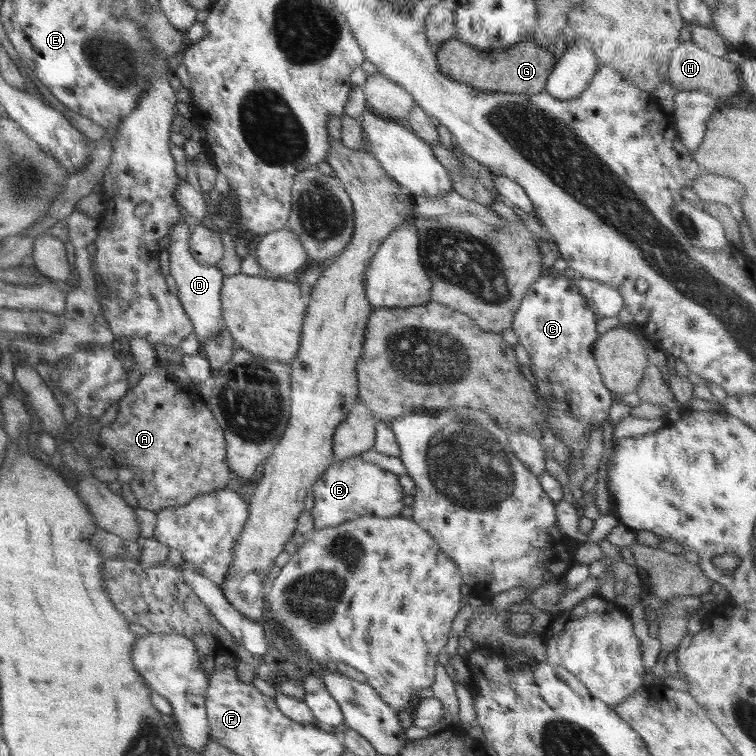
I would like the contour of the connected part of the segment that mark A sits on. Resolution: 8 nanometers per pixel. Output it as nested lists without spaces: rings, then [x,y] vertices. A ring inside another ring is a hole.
[[[164,370],[144,371],[135,387],[118,401],[119,409],[114,423],[100,430],[99,445],[116,452],[116,458],[124,458],[124,466],[132,470],[134,479],[130,488],[141,509],[158,513],[168,507],[182,506],[192,498],[218,493],[233,486],[232,470],[227,462],[227,444],[222,429],[218,426],[207,401],[195,389],[181,391],[166,378]]]

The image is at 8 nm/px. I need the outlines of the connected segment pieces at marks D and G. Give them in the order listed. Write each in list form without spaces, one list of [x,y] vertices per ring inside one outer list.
[[[178,219],[174,227],[170,229],[170,274],[174,277],[178,286],[177,297],[184,307],[184,311],[192,323],[194,333],[204,340],[216,335],[220,329],[224,329],[225,322],[222,318],[220,289],[222,288],[223,275],[214,265],[202,265],[191,254],[189,243],[190,228],[184,219]]]
[[[455,39],[446,40],[435,54],[440,72],[447,77],[458,82],[476,87],[481,91],[498,91],[499,93],[526,93],[533,95],[545,90],[547,78],[550,76],[555,67],[556,59],[553,49],[545,49],[535,44],[533,40],[520,42],[511,48],[504,50],[484,50],[480,52],[478,49],[466,45],[464,42]]]

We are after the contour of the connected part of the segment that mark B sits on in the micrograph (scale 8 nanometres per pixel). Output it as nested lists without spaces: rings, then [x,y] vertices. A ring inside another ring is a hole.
[[[360,455],[337,460],[311,487],[314,508],[310,511],[314,519],[314,530],[336,526],[364,516],[394,518],[401,514],[403,489],[398,476],[384,470],[378,464],[365,462]]]

